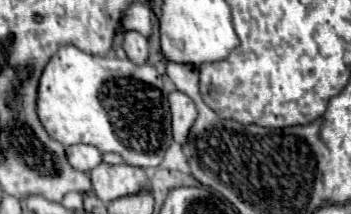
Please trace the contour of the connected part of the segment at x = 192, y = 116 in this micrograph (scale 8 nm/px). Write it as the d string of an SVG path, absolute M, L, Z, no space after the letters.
M182 91L170 93L170 113L172 113L172 137L176 143L186 145L190 127L196 121L196 105Z

